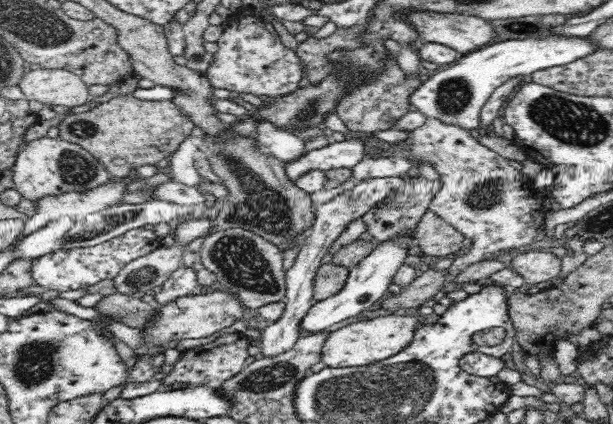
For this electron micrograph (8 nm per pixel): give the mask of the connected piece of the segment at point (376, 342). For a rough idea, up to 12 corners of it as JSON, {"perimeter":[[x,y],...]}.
{"perimeter":[[379,313],[329,334],[326,367],[366,366],[410,344],[419,321]]}

